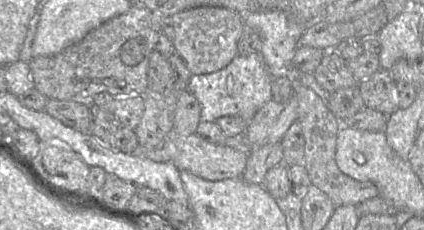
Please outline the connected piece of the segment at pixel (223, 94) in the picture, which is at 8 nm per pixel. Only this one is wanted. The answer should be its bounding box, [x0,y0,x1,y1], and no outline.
[187,53,272,122]

